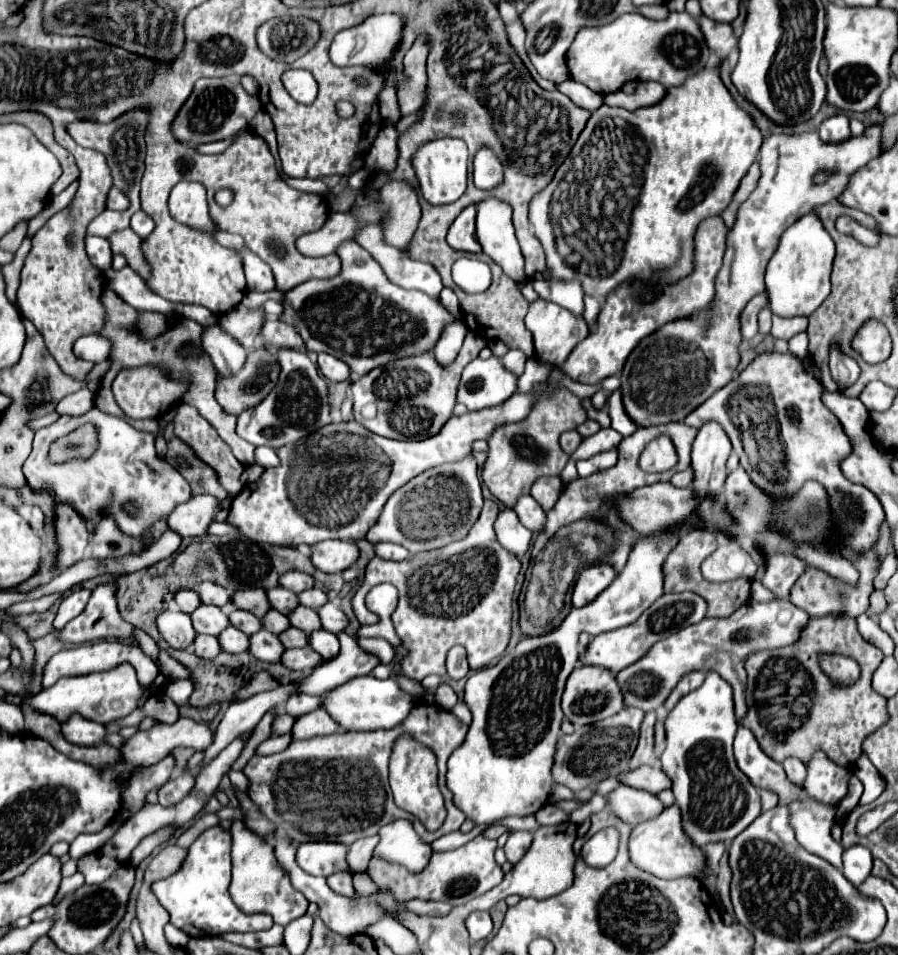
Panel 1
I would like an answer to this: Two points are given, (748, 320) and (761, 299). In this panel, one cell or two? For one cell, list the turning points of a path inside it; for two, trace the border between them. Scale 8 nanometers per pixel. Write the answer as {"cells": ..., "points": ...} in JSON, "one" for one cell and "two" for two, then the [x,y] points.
{"cells":"one","points":[[750,310]]}

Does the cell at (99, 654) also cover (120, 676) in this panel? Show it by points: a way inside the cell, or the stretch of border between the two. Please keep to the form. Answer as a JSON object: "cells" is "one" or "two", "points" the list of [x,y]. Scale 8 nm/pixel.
{"cells":"two","points":[[44,688],[54,685],[61,677],[76,676],[77,673],[110,671],[123,663],[130,663],[136,671],[136,676],[143,690],[136,710]]}

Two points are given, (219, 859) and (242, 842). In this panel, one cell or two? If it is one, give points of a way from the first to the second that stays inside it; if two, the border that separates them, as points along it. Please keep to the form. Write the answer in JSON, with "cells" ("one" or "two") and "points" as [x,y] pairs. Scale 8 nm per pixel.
{"cells":"two","points":[[230,828],[232,835],[232,851],[230,854],[232,859],[232,877],[228,892],[233,903],[241,910]]}

